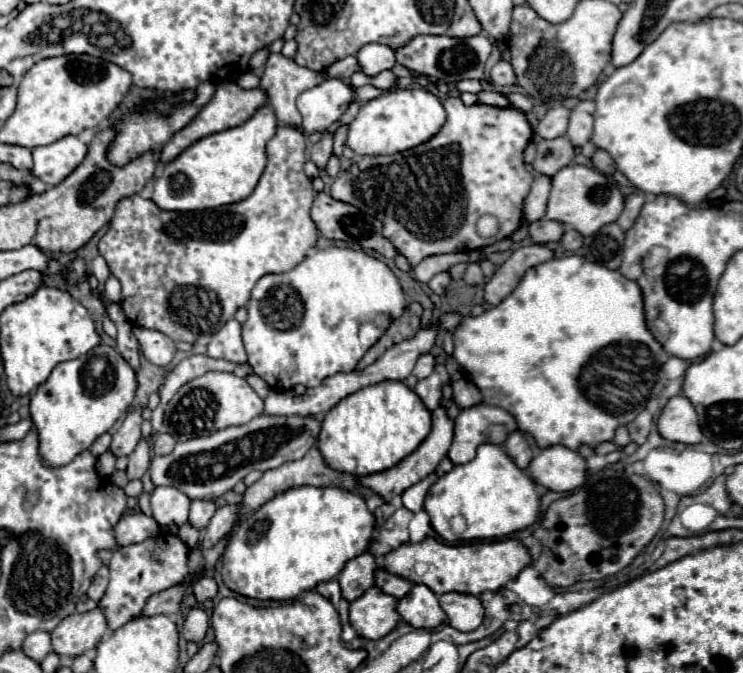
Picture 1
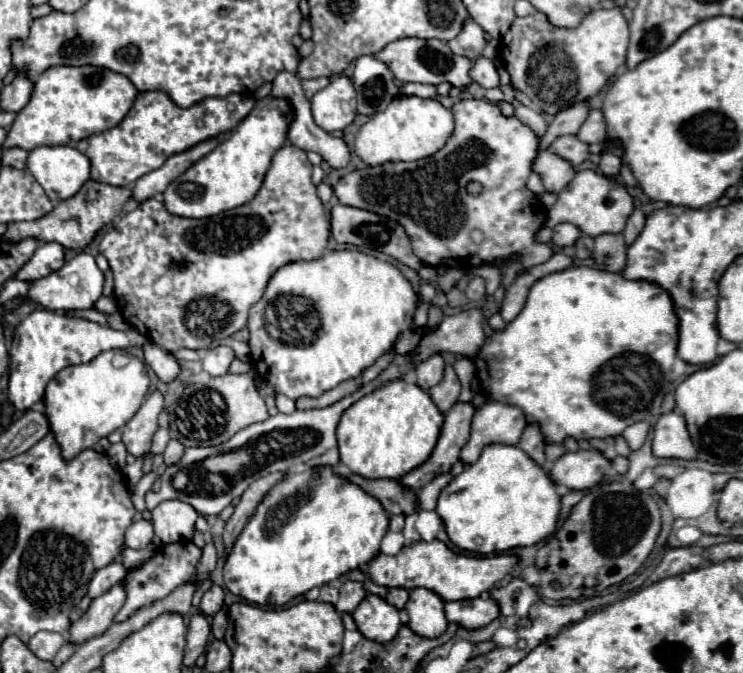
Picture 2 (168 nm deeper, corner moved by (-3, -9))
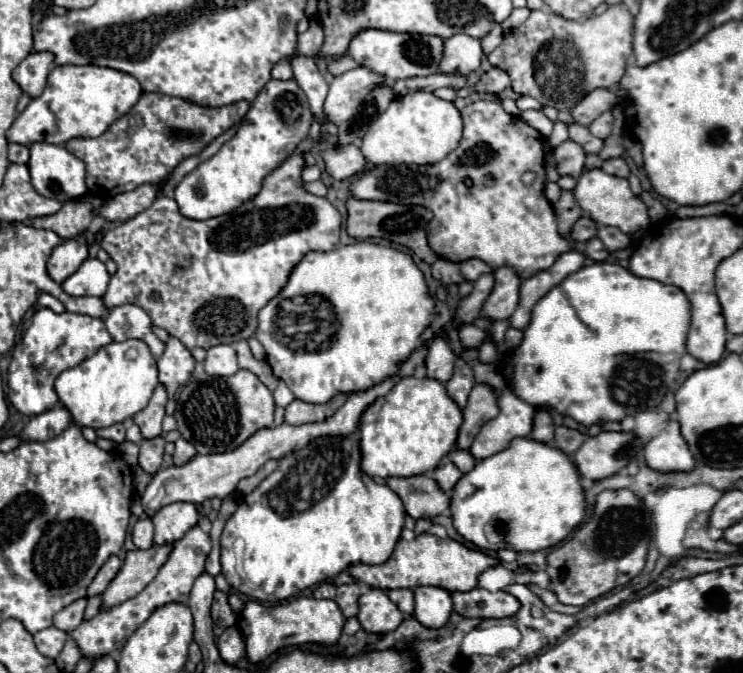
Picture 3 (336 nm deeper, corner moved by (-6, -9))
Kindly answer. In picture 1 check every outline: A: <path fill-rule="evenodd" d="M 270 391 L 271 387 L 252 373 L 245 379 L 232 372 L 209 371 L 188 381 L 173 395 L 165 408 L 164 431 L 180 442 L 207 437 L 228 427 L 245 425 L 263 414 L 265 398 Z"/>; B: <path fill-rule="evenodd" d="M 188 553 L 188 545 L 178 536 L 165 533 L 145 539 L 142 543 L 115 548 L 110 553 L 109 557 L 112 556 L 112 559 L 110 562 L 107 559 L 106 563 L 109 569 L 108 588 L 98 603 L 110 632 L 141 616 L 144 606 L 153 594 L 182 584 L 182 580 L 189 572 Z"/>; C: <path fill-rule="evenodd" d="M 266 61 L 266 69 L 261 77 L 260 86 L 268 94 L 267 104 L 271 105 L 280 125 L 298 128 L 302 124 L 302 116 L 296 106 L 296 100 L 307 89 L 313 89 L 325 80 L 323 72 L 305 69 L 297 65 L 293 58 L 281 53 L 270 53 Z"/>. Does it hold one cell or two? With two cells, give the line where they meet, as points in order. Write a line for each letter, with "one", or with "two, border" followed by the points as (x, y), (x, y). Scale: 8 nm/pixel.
A: two, border (246, 379), (247, 384), (264, 400)
B: one
C: one

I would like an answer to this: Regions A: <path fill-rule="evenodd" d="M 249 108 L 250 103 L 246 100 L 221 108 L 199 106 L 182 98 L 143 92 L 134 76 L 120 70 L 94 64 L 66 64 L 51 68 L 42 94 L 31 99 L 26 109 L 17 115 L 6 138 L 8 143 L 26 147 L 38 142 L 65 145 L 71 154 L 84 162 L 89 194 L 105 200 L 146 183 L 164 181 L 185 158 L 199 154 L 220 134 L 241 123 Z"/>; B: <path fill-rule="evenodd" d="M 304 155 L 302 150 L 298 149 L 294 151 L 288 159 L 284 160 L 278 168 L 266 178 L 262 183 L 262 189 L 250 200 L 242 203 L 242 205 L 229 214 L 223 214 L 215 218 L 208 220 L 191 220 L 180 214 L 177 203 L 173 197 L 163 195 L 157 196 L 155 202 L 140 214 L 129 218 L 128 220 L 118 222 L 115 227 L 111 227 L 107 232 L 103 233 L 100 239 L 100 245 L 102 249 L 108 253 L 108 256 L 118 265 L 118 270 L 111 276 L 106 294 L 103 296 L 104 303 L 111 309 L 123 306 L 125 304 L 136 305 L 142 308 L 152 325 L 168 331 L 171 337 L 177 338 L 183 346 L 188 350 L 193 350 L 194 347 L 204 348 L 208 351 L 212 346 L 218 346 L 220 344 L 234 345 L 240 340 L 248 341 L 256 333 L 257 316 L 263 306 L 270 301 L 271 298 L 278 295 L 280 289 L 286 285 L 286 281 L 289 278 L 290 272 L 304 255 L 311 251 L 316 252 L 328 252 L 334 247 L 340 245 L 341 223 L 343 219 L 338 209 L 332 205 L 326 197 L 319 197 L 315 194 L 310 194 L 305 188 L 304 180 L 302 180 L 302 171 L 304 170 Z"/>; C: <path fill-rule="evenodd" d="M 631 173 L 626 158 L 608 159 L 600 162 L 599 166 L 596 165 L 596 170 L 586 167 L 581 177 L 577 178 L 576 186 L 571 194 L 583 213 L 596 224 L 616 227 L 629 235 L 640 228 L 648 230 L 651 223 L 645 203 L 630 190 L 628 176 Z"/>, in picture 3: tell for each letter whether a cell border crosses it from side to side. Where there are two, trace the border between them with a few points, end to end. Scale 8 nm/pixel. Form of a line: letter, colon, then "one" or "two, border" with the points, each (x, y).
A: two, border (143, 92), (132, 107), (102, 133), (96, 137), (74, 137), (65, 145)
B: one
C: two, border (599, 165), (607, 173), (627, 179)

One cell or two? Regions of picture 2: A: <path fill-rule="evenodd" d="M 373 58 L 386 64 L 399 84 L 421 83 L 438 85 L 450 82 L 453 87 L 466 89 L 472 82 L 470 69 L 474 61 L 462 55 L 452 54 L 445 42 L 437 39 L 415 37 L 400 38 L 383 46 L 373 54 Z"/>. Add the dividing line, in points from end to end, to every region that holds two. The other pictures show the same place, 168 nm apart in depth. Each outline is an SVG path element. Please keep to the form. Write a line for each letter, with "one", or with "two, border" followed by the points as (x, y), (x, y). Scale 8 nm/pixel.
A: one

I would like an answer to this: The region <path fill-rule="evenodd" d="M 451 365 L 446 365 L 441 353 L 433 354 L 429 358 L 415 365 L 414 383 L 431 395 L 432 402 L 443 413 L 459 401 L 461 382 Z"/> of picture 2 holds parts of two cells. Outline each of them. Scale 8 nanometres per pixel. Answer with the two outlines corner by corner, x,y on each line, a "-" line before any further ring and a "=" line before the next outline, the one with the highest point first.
441,353
433,354
429,358
415,365
413,374
414,383
418,384
423,390
430,390
433,386
439,384
444,376
446,363
=
445,365
444,376
441,382
428,390
432,402
435,402
435,405
443,413
447,413
459,401
462,385
453,368
451,365

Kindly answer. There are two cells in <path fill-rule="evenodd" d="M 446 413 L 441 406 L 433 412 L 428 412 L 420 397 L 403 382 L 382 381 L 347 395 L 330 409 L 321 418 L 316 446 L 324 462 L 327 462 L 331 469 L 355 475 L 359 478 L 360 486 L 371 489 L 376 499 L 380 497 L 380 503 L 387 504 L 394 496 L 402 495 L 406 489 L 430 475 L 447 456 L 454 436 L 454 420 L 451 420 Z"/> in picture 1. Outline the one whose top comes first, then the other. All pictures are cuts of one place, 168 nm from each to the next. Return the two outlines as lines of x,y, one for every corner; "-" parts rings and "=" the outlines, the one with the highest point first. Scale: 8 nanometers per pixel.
382,381
382,383
369,385
356,393
347,395
334,408
330,409
321,418
316,446
320,450
324,462
327,462
331,469
360,478
386,471
408,457
430,434
431,422
431,412
424,408
422,400
414,393
413,389
408,388
400,381
=
438,406
438,409
431,412
431,430
426,439
420,443
414,452
410,453
408,457
402,459
397,465
380,471
380,473
373,473
373,475
365,475
358,479
360,486
367,487
373,491
374,497
380,497
380,503
390,503
394,496
402,495
406,489
416,485
418,481
422,481
424,477
430,475
440,461
447,456
448,448
452,444
454,436
454,420
451,420
444,408

